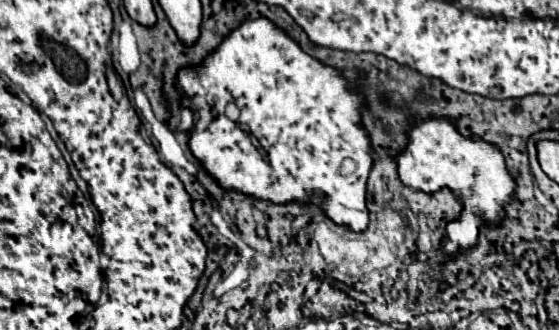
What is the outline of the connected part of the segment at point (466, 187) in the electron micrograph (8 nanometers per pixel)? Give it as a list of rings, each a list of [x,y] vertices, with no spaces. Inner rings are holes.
[[[428,119],[418,123],[410,133],[410,145],[402,151],[398,161],[398,173],[404,185],[422,189],[422,191],[438,191],[442,187],[450,187],[458,195],[464,197],[464,211],[458,221],[448,223],[444,237],[446,255],[456,255],[460,249],[468,249],[478,241],[478,229],[482,223],[498,225],[504,217],[502,205],[514,193],[514,179],[506,171],[504,157],[496,145],[490,145],[482,139],[466,139],[462,137],[450,119]]]

